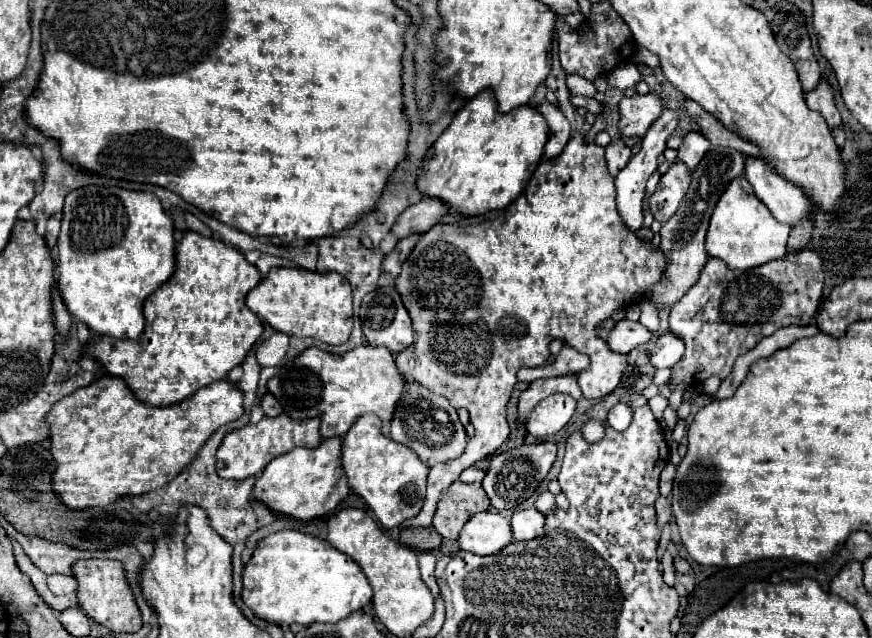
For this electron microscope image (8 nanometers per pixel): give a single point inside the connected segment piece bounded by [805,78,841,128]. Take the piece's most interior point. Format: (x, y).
(821, 99)

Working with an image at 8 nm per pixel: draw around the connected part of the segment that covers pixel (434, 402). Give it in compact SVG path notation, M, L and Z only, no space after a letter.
M407 382L405 386L405 394L399 400L391 422L391 438L399 444L413 448L427 466L447 464L459 458L459 454L463 454L467 446L467 432L457 418L457 410L445 398L425 390L417 382Z

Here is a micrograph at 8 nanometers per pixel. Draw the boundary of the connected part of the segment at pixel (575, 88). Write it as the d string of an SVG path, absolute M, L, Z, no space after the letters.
M569 74L567 76L567 86L573 94L579 94L579 96L585 96L585 98L595 98L595 86L593 82L585 80L585 78L579 78L577 74Z

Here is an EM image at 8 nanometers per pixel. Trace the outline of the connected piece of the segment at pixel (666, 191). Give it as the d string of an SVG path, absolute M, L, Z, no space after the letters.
M673 162L671 168L661 176L661 182L649 198L649 210L659 222L667 222L675 210L679 210L691 182L691 170L683 162Z

